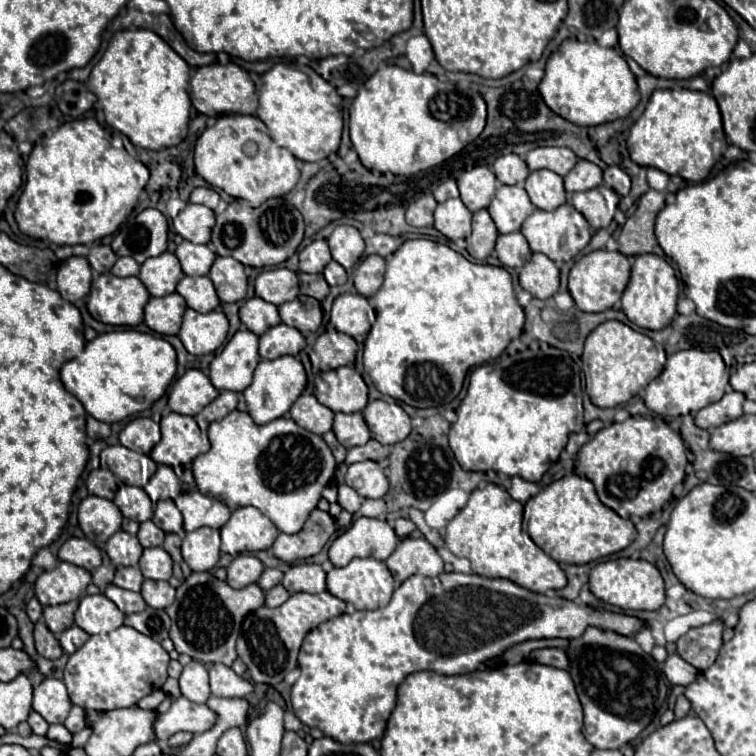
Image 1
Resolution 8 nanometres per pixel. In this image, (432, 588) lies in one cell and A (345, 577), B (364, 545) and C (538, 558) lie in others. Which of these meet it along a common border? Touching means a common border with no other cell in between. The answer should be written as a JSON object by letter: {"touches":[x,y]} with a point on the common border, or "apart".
{"A":{"touches":[376,608]},"B":"apart","C":{"touches":[511,581]}}

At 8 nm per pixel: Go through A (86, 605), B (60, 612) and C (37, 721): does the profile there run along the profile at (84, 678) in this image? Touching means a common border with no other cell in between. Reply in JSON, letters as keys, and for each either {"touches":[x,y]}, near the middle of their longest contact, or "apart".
{"A":{"touches":[107,632]},"B":"apart","C":"apart"}

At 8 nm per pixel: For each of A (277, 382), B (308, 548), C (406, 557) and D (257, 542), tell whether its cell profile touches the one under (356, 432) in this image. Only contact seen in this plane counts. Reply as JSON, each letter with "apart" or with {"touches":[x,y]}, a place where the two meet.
{"A":"apart","B":"apart","C":"apart","D":"apart"}

